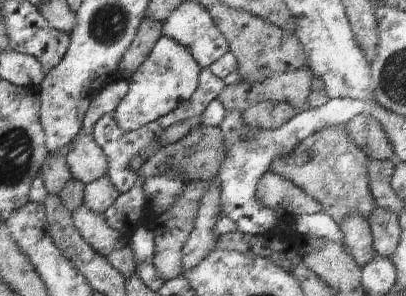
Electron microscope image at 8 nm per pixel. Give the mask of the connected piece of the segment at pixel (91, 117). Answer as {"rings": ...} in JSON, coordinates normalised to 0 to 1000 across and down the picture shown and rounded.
{"rings":[[[271,270],[241,318],[227,328],[227,345],[222,345],[222,361],[204,392],[202,432],[190,459],[227,456],[232,419],[256,385],[278,385],[300,348],[300,331],[310,328],[315,304],[315,270]]]}

